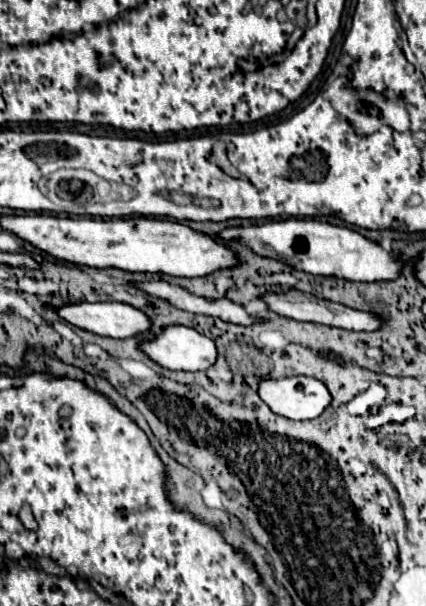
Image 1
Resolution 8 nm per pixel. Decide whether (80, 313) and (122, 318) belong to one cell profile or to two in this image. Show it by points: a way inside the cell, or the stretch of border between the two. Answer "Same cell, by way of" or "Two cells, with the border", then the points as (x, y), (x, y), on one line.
Same cell, by way of (101, 322)

